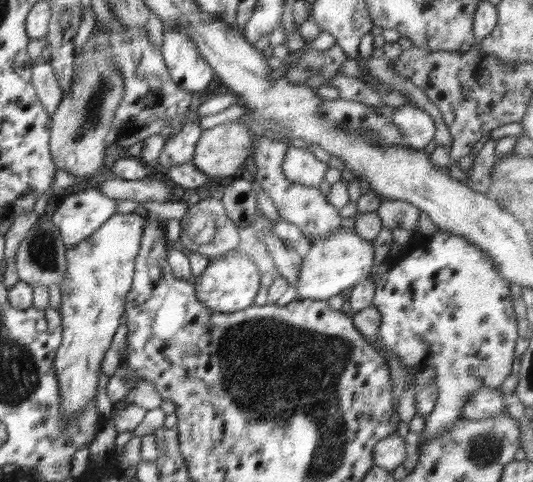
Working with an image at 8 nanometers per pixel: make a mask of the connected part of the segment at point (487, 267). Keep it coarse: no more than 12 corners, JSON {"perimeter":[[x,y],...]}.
{"perimeter":[[443,230],[374,283],[370,342],[435,367],[419,445],[511,375],[511,283]]}

